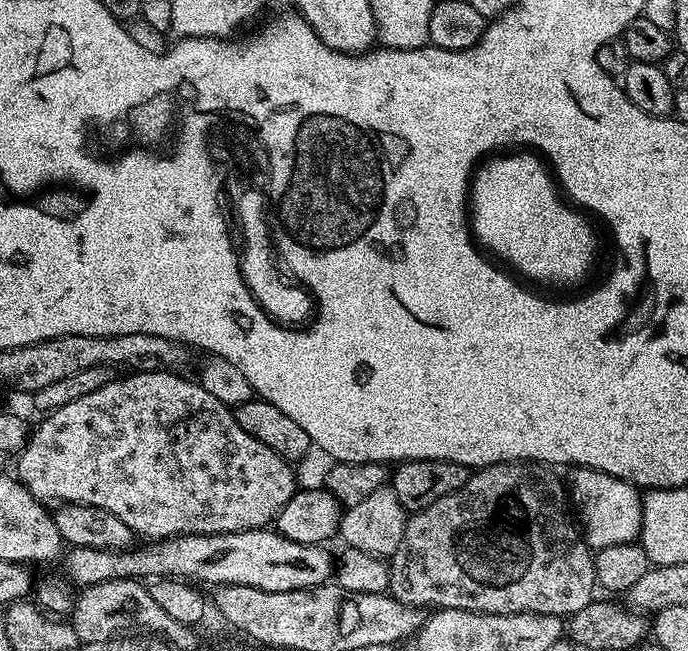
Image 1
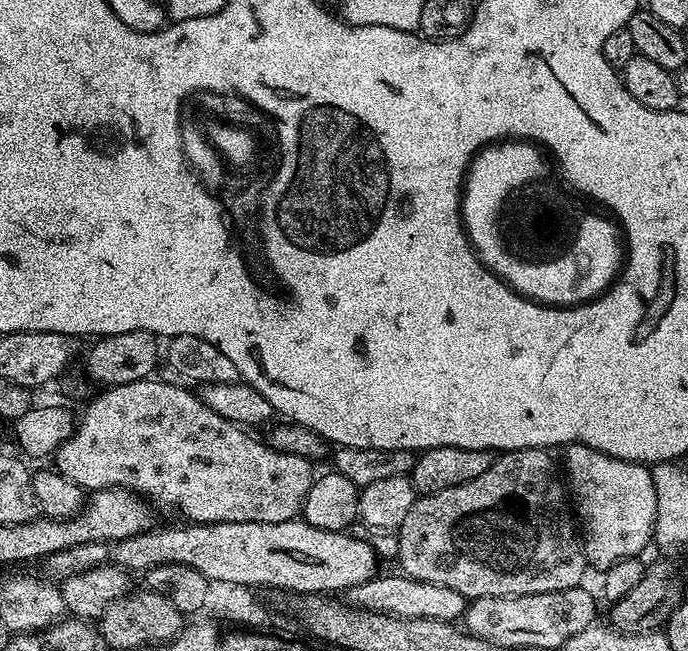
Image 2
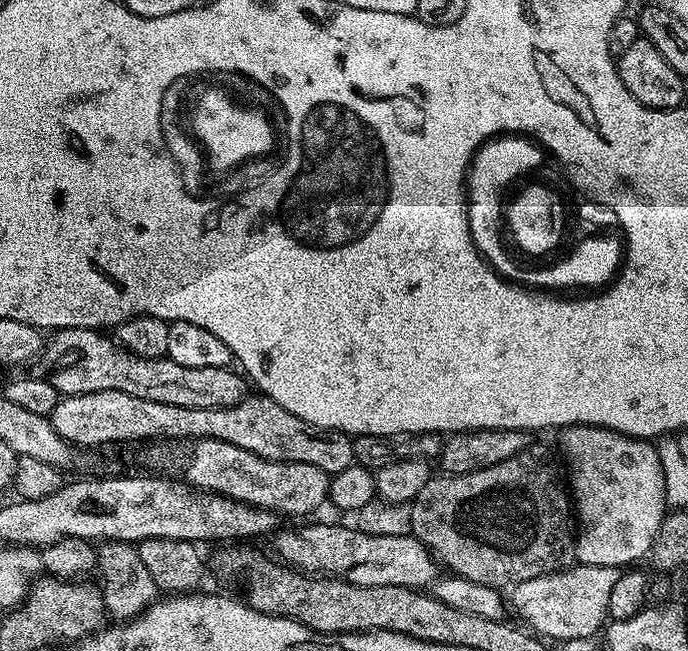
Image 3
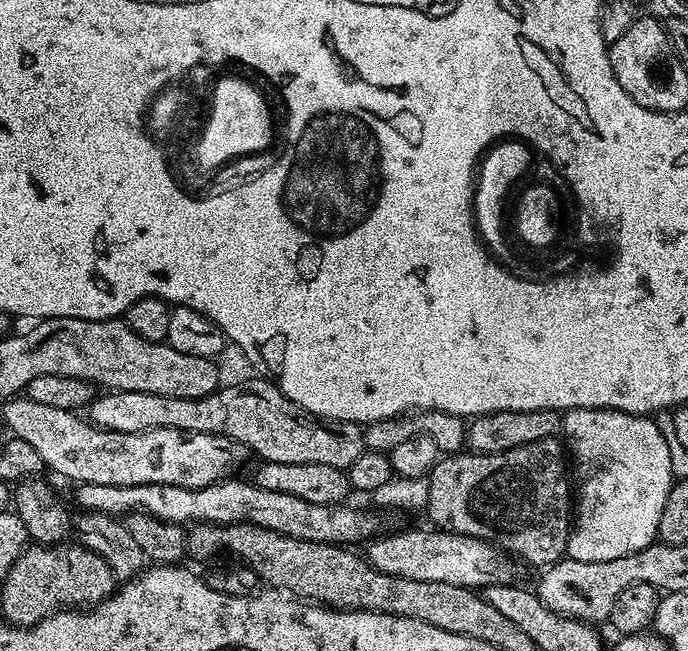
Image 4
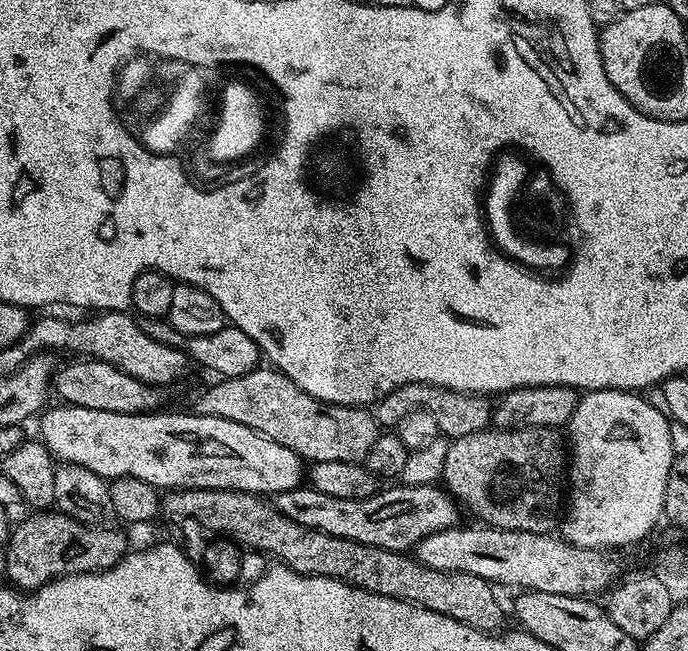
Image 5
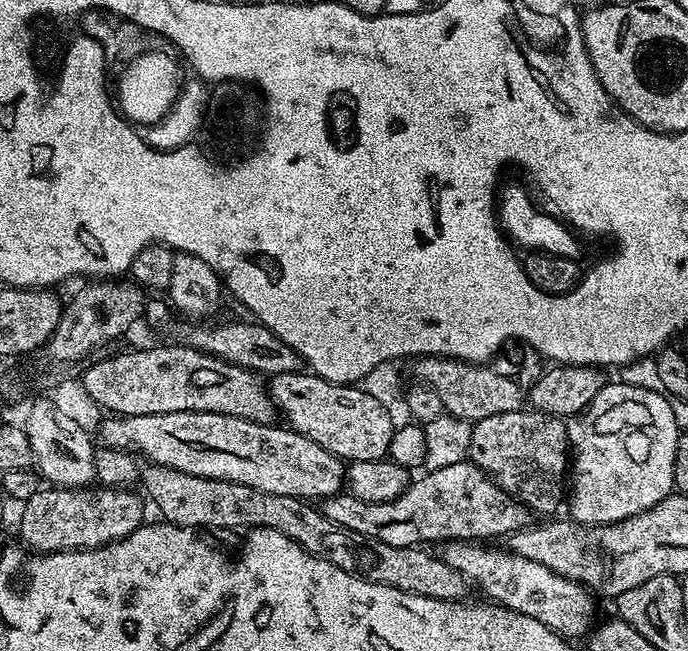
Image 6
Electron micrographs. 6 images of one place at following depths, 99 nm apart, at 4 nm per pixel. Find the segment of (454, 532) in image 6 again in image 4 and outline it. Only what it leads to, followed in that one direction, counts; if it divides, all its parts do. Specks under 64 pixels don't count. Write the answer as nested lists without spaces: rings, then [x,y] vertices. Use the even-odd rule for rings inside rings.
[[[229,478],[201,488],[183,488],[165,484],[142,486],[106,486],[105,484],[81,484],[75,490],[79,506],[86,512],[101,512],[117,518],[127,517],[129,512],[145,512],[167,524],[253,524],[278,534],[302,538],[306,542],[360,546],[371,541],[381,531],[380,520],[372,512],[355,512],[347,503],[315,504],[302,502],[292,494],[278,494],[278,490],[266,490],[254,482]]]

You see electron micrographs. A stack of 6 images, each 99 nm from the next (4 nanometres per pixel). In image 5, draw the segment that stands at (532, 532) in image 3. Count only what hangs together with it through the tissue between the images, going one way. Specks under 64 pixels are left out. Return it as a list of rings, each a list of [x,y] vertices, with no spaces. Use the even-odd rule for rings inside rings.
[[[489,426],[483,428],[481,432],[457,436],[449,443],[446,450],[446,466],[442,477],[443,487],[455,496],[457,501],[465,509],[468,508],[476,515],[475,519],[479,523],[490,528],[501,528],[502,530],[522,530],[523,532],[546,532],[551,533],[552,528],[561,523],[562,505],[566,500],[566,440],[563,435],[555,428],[498,428]]]

